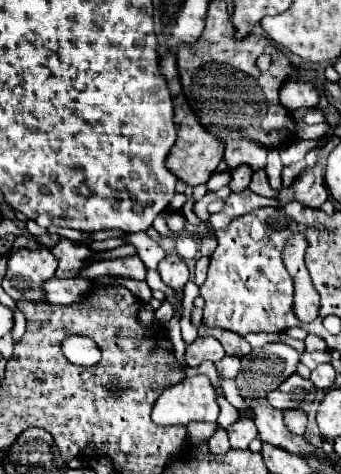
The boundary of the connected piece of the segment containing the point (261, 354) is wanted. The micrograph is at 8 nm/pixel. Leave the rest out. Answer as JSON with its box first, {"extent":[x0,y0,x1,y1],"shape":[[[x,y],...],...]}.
{"extent":[235,343,301,399],"shape":[[[267,343],[241,357],[241,371],[235,377],[241,397],[259,399],[277,389],[297,369],[301,353],[283,343]]]}

